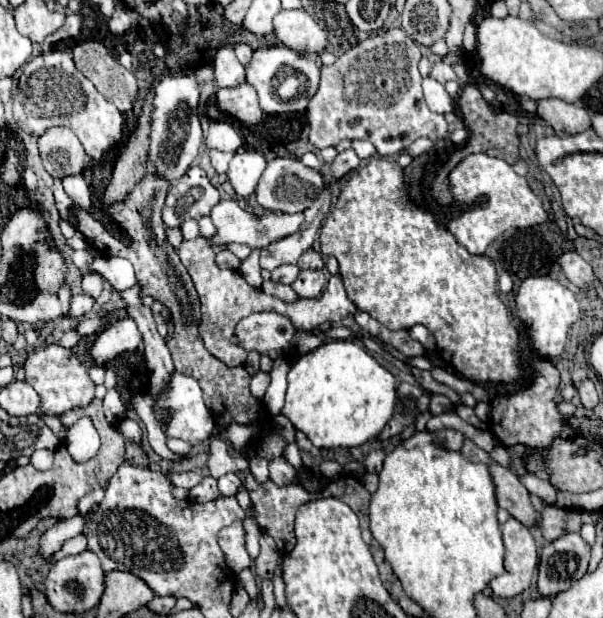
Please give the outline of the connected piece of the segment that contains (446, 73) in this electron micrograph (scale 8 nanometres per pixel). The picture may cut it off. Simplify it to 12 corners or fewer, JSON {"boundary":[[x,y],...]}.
{"boundary":[[439,61],[431,69],[431,79],[447,83],[457,79],[451,65]]}

